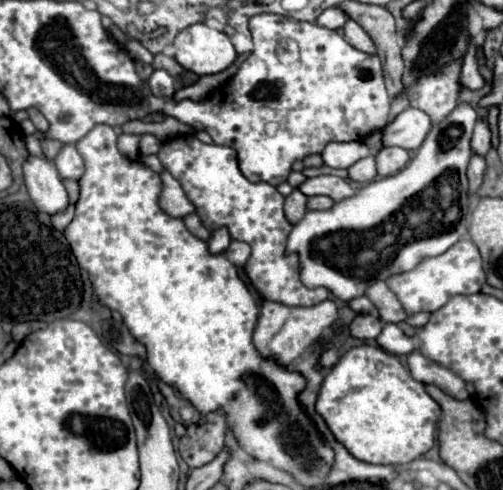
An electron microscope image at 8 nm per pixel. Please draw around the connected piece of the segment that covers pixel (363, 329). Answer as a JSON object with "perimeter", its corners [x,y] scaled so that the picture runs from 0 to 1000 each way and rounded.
{"perimeter":[[[736,641],[728,645],[708,645],[704,657],[696,661],[696,678],[704,690],[716,694],[744,694],[759,678],[759,657],[751,649],[740,649]]]}

